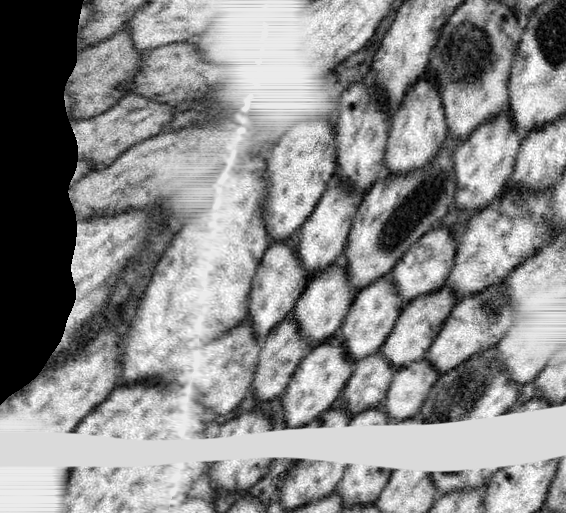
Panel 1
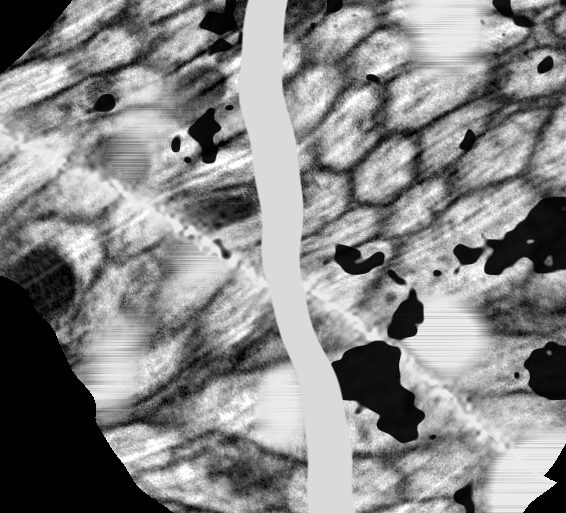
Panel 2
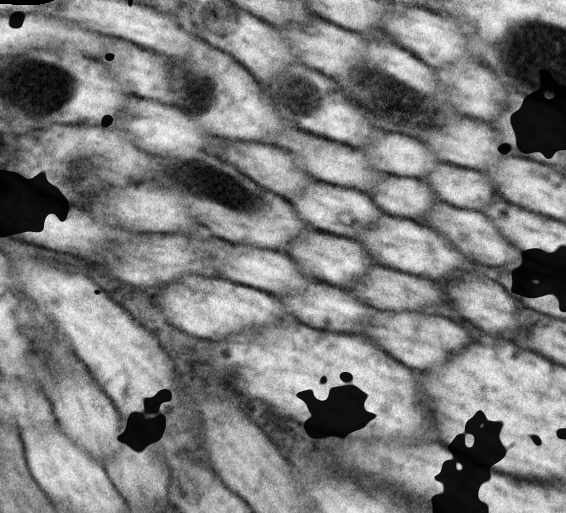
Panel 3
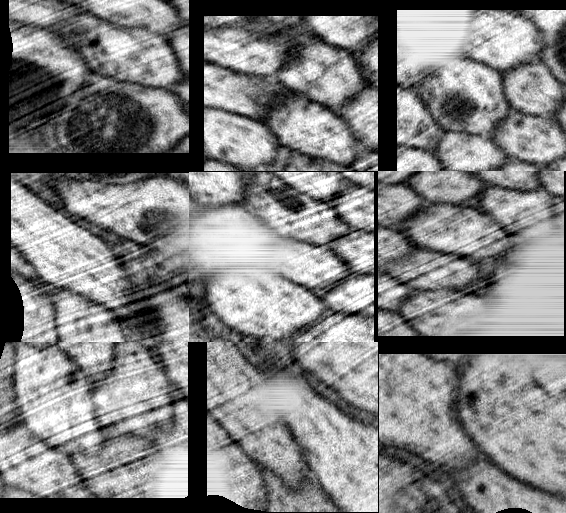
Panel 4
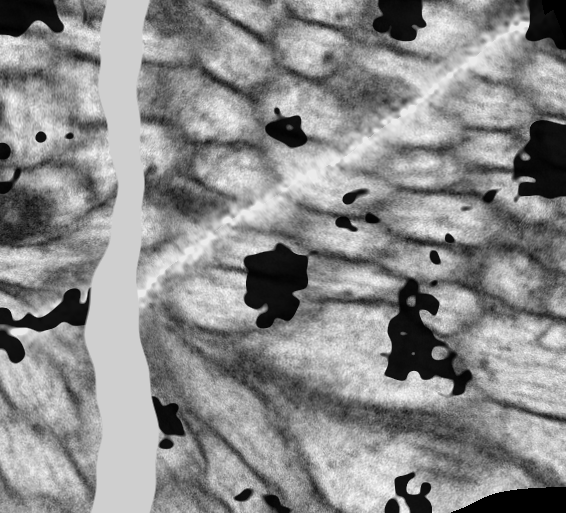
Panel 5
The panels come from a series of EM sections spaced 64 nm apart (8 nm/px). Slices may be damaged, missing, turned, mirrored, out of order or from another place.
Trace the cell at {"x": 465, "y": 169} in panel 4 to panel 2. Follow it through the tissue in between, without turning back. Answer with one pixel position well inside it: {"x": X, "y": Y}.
{"x": 343, "y": 29}

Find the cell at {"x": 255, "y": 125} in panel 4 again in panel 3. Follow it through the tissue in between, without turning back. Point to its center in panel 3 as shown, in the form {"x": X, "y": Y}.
{"x": 159, "y": 129}

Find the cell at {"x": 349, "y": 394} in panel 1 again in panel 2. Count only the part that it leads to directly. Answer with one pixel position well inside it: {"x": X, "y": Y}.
{"x": 383, "y": 54}

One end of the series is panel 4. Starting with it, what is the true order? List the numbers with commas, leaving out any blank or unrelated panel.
4, 5, 1, 3, 2

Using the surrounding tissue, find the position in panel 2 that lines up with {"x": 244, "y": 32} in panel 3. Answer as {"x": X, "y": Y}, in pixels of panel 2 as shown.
{"x": 129, "y": 82}

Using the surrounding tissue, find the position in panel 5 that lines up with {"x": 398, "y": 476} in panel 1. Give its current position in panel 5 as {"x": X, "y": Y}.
{"x": 464, "y": 120}

